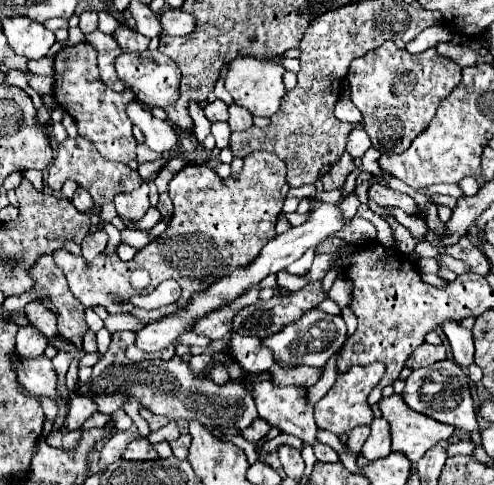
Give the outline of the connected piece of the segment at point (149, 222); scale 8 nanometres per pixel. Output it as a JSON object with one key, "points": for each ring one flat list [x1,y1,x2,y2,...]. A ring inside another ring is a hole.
{"points":[[150,207,148,213,140,221,136,221,136,229,152,229,160,219,162,219,160,211,156,207]]}

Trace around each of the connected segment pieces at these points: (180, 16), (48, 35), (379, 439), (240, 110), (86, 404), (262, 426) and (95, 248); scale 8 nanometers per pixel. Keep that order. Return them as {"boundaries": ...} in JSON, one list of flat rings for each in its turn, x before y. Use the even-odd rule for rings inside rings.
{"boundaries":[[[164,9,160,15,162,35,188,35,194,31,194,17,180,9]],[[28,17,2,19,2,27,10,47,26,59,44,59,52,43,56,41,52,31,48,31,42,23,32,21]],[[378,417,378,419,372,421,370,429,372,429,372,433,362,447,362,455,368,461,388,457,392,453,390,451,390,425,388,425,388,421,384,417]],[[230,105,230,119,228,125,232,131,246,131,252,127,252,115,240,105]],[[82,395,82,397,78,397,78,399,72,397,70,411,68,411,66,419,64,419,64,425,66,425,68,429,80,429,80,425,82,425,88,417,92,417,96,411,98,411,98,405,96,405,96,401,94,401,92,397,88,397,88,395]],[[258,417,258,419,248,427,248,429,242,431,242,437,246,437,246,439,252,441,252,443,256,443,258,439,262,439,262,437,270,431,270,427,272,427,270,423,266,423,266,421,262,421,262,419]],[[106,231,88,233,88,237,82,239,82,243,80,243,80,247,82,247,82,257,84,257,84,259,92,259,94,255,102,253,104,247,106,247,106,241,108,241]]]}

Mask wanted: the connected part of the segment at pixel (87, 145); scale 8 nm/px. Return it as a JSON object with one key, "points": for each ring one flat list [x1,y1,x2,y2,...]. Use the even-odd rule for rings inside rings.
{"points":[[68,137,66,141,58,143,58,153,52,161,52,167,48,171,46,181,54,191,60,191,66,179,76,181,82,189,86,189,92,195,94,205,98,205,98,207,110,203,118,193,130,193,130,191,134,191,142,185,142,179,140,179,138,171,130,169,124,163,110,163,110,161,102,159,98,155,96,147,88,139,82,139,82,137,76,137,76,139]]}

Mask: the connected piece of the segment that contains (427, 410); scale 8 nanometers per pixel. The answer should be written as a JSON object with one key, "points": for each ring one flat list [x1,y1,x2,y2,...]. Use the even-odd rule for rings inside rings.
{"points":[[450,359,432,363,428,367,418,369,418,371,412,371,410,377,406,379,406,387,402,391,402,397,410,409,424,413,440,423,448,423,448,425,464,429,468,433,478,429,476,411,474,411,474,403,472,403,470,387,468,387,468,377,466,377,464,369,458,367]]}

